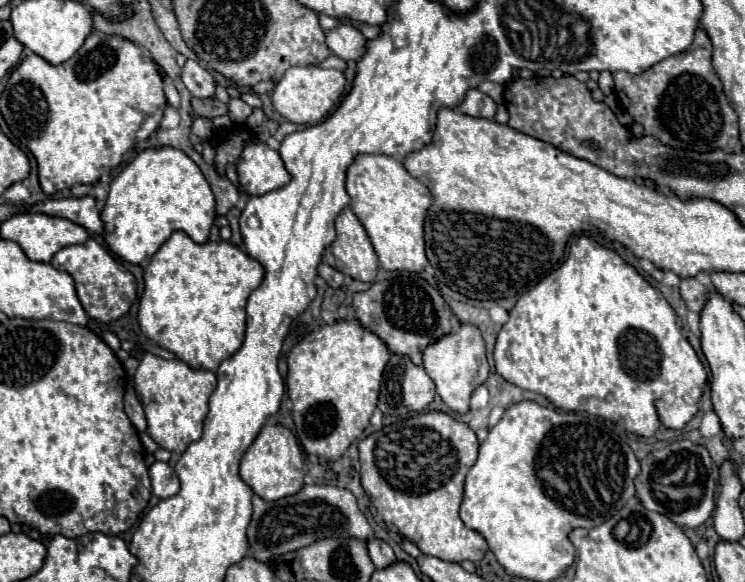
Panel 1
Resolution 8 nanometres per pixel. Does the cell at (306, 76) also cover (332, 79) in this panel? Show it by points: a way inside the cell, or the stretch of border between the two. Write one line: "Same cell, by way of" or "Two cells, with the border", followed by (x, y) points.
Same cell, by way of (312, 81), (327, 76)

